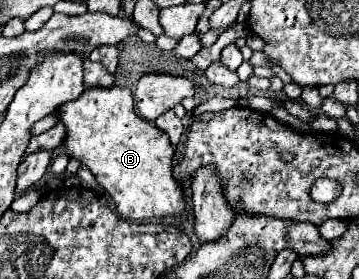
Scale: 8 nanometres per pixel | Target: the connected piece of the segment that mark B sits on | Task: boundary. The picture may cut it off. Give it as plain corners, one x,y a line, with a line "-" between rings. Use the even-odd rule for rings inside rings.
85,89
77,101
63,105
57,115
67,127
65,153
93,171
97,183
113,197
123,219
145,223
147,219
181,217
185,213
185,189
173,177
175,147
161,129
135,113
129,89

